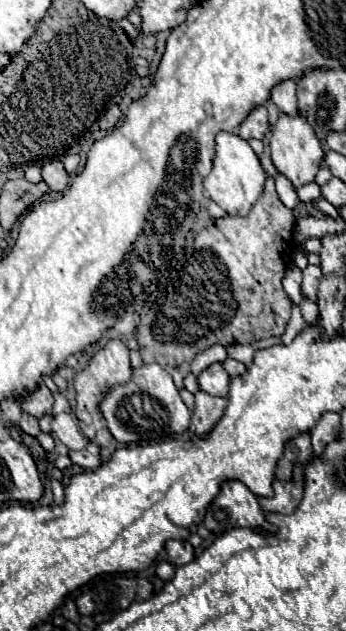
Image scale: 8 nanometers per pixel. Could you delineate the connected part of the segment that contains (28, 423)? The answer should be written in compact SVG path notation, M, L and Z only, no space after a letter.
M23 413L21 421L19 421L19 427L21 427L23 433L27 433L31 437L39 435L39 421L33 415L29 415L29 413Z

